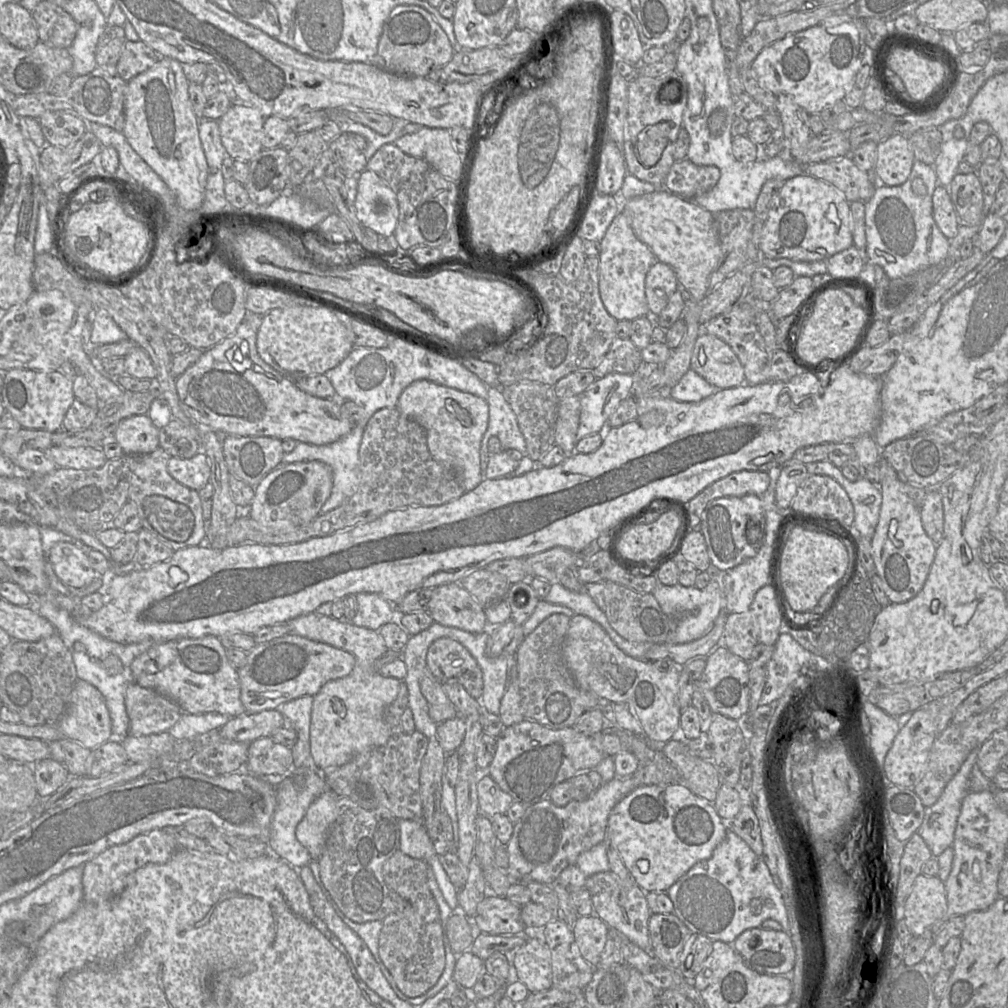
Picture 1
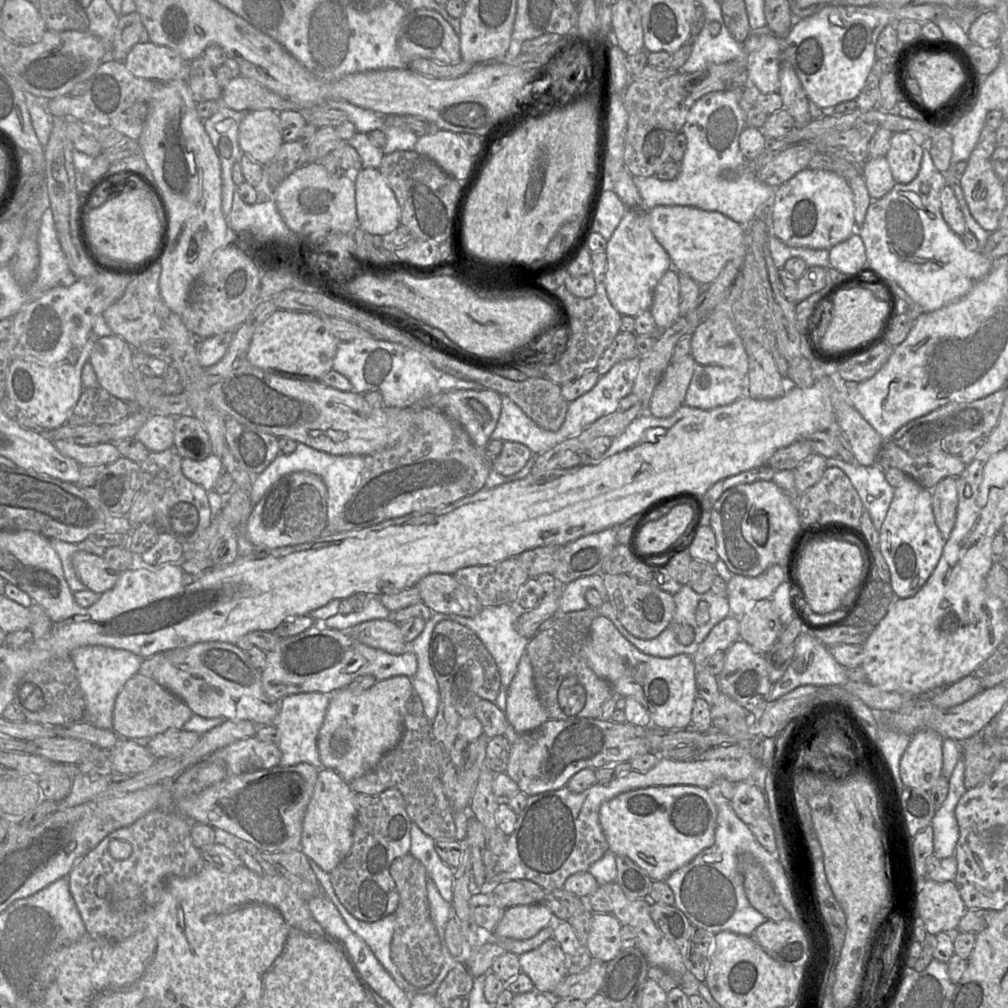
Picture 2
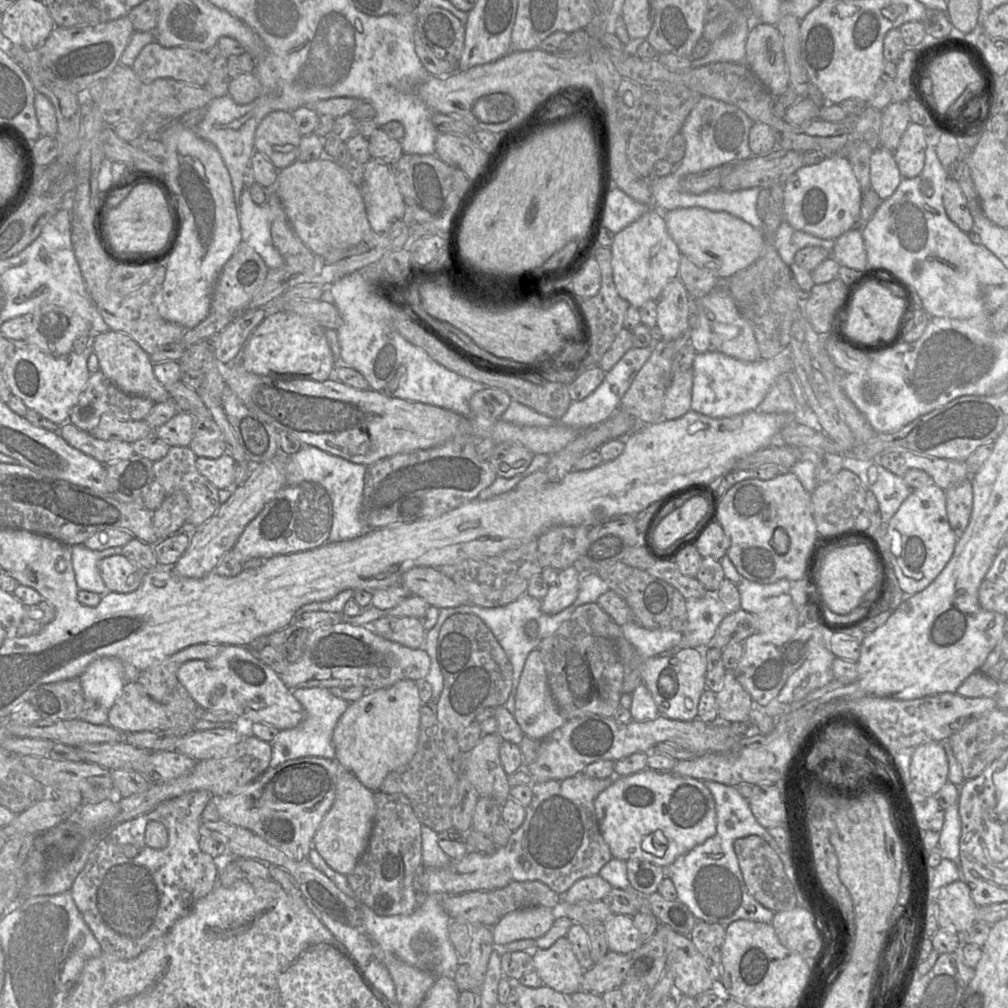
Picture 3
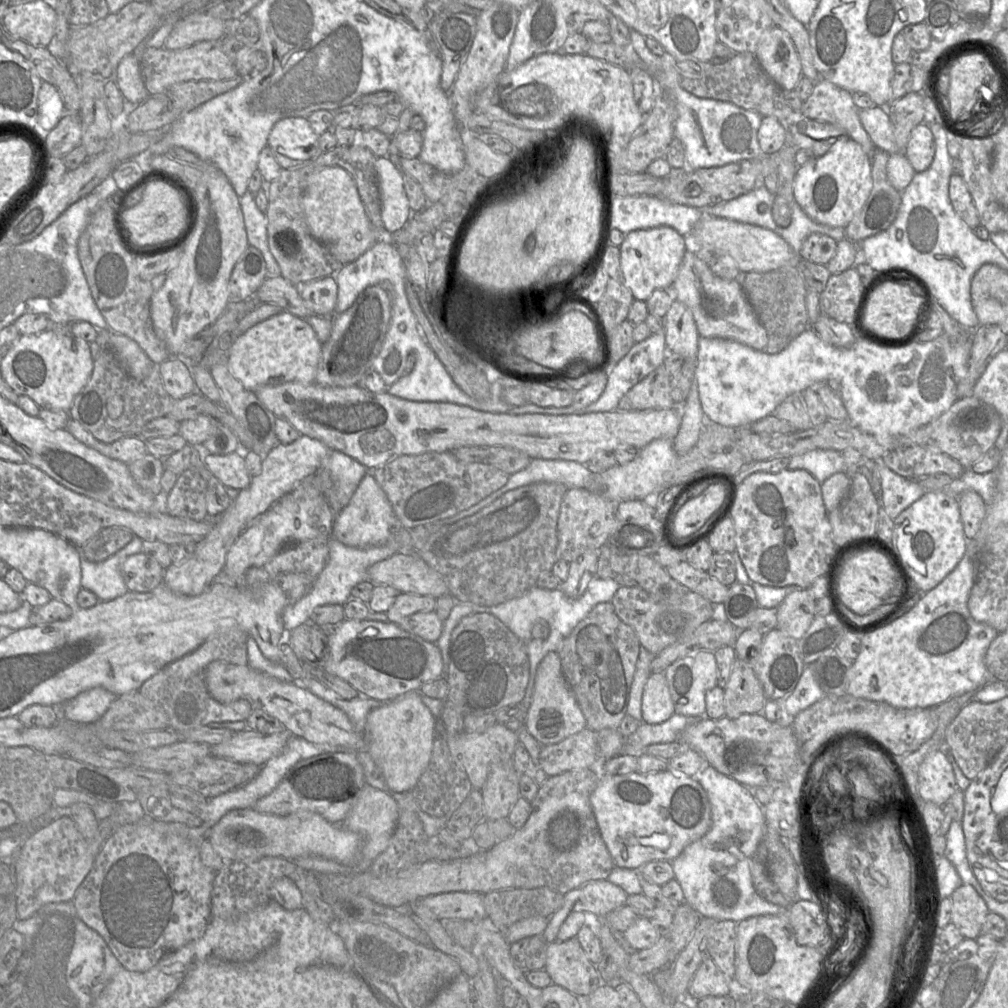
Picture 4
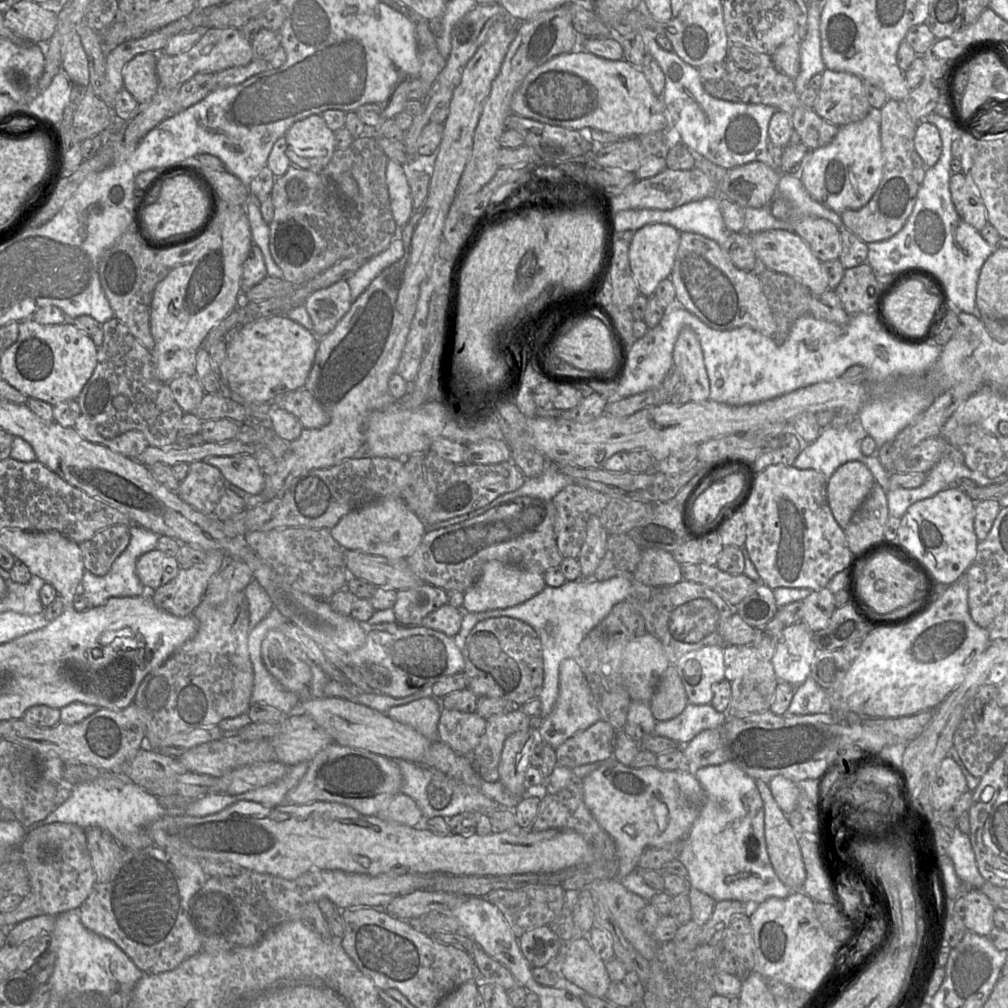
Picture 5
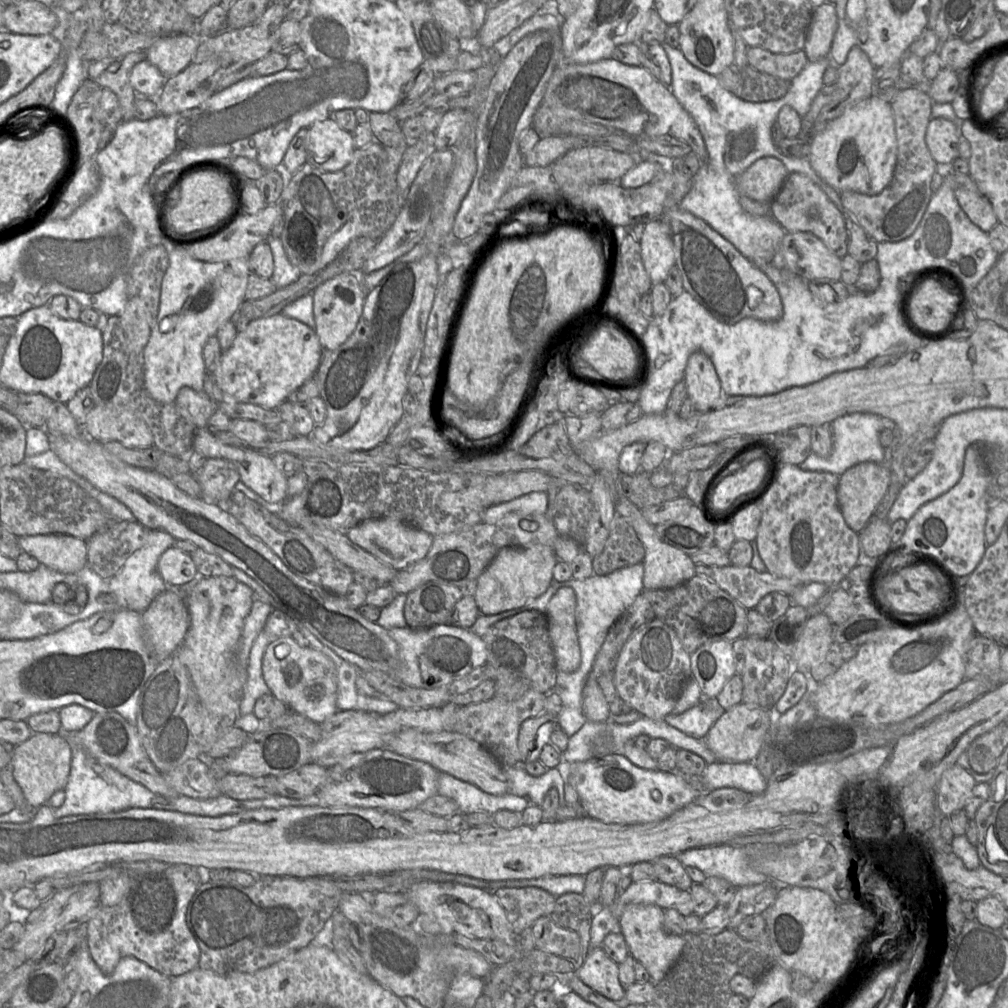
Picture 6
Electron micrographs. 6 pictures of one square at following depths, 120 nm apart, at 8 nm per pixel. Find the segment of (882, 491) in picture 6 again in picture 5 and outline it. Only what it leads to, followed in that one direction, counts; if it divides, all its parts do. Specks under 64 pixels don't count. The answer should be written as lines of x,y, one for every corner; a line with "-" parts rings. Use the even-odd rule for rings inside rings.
859,461
840,466
828,479
827,500
832,514
844,530
875,485
865,464

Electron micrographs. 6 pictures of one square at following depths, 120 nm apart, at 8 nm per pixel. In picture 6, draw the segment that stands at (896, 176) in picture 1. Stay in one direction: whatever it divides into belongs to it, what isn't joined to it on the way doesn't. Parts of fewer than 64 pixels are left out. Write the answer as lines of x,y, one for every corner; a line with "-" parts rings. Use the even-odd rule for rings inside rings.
932,118
927,126
925,142
937,164
951,164
959,157
959,136
953,121

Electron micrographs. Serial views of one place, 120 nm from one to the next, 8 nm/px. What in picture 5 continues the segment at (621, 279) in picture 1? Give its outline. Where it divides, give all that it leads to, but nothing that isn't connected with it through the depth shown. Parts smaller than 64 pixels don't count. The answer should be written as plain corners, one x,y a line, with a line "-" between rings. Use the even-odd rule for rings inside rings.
648,224
635,231
629,243
629,261
639,292
646,297
653,296
658,284
670,277
681,232
667,224

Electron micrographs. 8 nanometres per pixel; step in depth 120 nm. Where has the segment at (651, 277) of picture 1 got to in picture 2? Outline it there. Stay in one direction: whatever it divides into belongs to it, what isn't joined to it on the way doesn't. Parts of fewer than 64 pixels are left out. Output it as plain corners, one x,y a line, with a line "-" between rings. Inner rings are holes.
668,269
660,278
653,296
650,311
655,324
661,329
671,327
680,317
680,284
678,271

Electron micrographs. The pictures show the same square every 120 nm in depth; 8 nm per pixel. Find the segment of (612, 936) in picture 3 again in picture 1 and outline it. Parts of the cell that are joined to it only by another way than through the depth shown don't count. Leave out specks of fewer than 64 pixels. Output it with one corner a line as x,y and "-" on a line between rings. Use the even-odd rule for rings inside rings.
596,915
578,917
573,934
582,957
596,966
609,937
609,926

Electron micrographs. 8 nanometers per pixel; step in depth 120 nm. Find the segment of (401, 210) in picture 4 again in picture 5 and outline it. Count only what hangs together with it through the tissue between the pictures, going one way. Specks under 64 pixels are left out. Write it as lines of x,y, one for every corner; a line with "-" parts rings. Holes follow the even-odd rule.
388,160
386,182
393,218
399,228
408,222
413,213
411,192
403,169
402,164

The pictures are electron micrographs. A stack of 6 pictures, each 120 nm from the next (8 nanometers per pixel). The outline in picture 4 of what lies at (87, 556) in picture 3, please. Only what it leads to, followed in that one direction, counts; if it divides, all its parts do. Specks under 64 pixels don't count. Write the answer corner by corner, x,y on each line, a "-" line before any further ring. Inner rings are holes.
136,536
122,549
100,562
91,562
81,555
81,587
93,592
99,601
110,601
128,592
122,567
126,558
142,550
142,540

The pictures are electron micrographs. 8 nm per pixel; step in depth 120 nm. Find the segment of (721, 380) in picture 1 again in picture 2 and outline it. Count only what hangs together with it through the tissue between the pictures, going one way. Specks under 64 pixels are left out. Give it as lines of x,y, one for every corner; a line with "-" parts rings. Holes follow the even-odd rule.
726,312
709,314
691,337
691,355
700,365
719,365
748,373
748,355

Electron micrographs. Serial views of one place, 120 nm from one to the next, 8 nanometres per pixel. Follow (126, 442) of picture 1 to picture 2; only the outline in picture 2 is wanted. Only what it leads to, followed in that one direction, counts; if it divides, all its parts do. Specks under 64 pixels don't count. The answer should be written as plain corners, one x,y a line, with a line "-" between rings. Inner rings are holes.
152,414
137,432
135,438
150,452
161,452
173,447
175,417

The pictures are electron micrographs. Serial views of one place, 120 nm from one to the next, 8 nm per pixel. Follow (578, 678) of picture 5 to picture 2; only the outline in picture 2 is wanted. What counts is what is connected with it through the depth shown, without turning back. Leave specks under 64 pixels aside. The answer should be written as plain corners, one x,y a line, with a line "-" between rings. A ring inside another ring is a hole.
526,653
519,660
508,688
505,715
517,733
532,731
550,719
539,700
533,668

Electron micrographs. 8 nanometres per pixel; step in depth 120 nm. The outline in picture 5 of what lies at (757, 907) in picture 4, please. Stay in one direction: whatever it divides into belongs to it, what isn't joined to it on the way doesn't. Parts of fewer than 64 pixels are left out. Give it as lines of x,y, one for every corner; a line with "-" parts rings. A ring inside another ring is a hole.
734,762
701,767
694,776
706,794
706,803
684,837
684,847
678,860
687,868
688,881
716,902
739,900
745,903
760,904
770,897
786,898
793,889
785,885
775,873
767,852
764,830
764,804
756,786
756,780
748,776

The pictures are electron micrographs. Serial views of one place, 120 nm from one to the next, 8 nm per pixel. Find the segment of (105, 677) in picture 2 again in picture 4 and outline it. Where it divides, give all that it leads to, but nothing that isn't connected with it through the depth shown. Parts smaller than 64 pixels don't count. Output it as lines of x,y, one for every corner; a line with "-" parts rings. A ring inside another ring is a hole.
96,687
84,691
61,706
61,717
77,723
95,723
107,711
116,696

